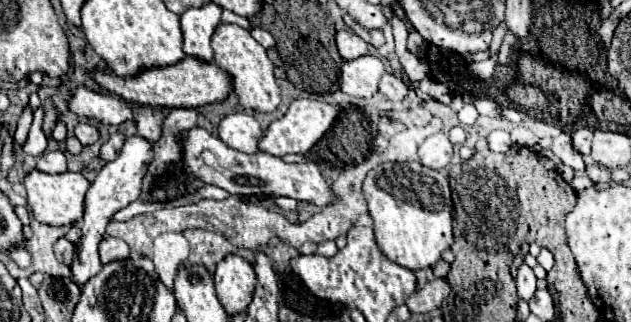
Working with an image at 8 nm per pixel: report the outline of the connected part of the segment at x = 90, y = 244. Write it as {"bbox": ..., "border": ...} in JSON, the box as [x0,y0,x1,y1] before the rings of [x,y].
{"bbox":[70,136,154,286],"border":[[[132,136],[126,140],[120,156],[114,162],[108,162],[98,174],[96,180],[90,184],[88,192],[86,192],[86,202],[84,202],[84,216],[80,220],[80,228],[82,228],[82,238],[76,244],[76,258],[70,266],[72,270],[72,280],[82,286],[88,278],[96,276],[102,270],[102,262],[98,258],[98,244],[104,236],[106,224],[110,222],[110,216],[118,210],[122,210],[124,206],[128,206],[130,202],[138,200],[142,194],[142,178],[146,176],[146,170],[150,166],[154,158],[154,150],[152,150],[152,142],[148,142],[146,138],[140,136]]]}

